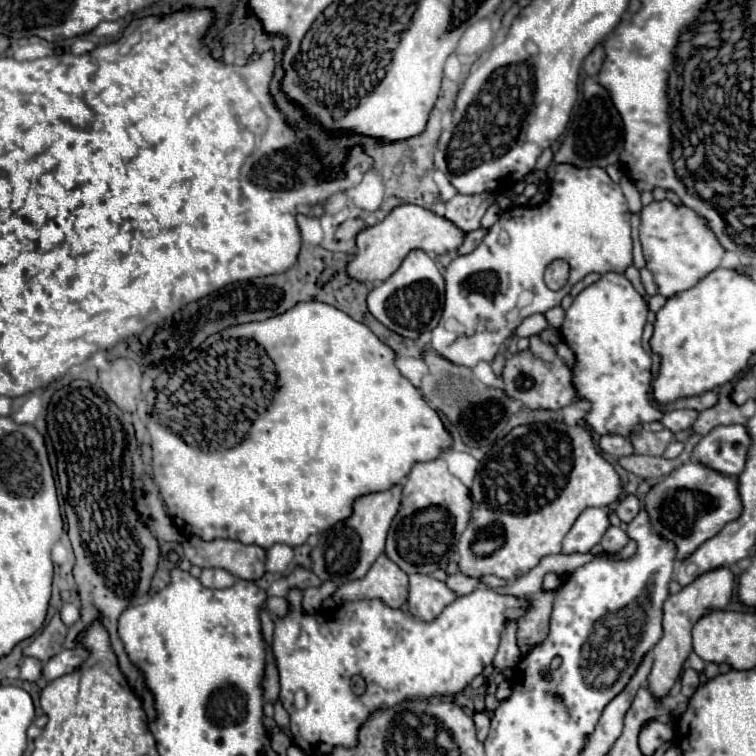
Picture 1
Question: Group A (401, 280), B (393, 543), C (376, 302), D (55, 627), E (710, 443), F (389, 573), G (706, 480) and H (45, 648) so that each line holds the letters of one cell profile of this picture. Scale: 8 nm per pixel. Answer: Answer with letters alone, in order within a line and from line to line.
A C
B
D H
E
F
G

